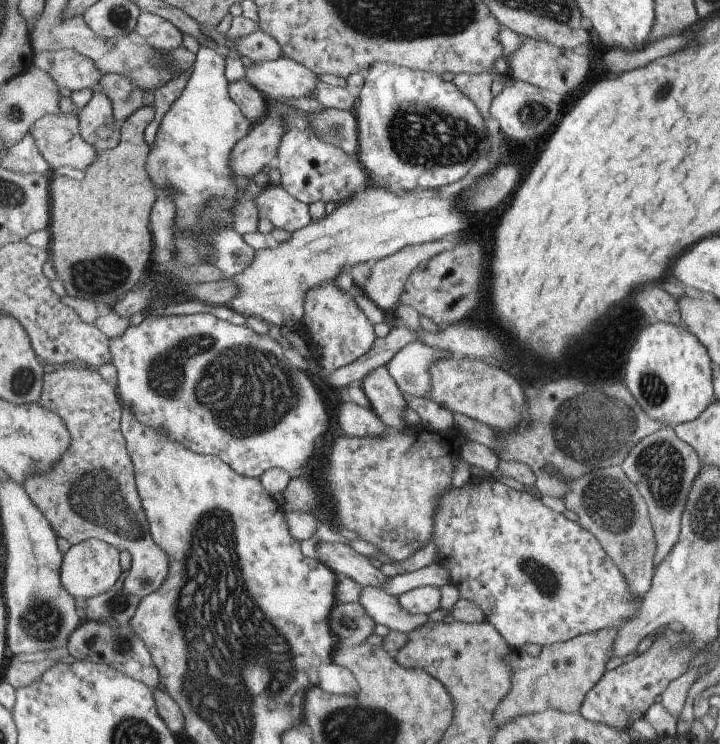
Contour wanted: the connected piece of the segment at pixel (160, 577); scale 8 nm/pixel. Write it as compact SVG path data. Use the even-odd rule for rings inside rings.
M75 366L55 369L54 371L48 369L44 378L44 390L40 398L40 403L47 410L55 411L58 415L61 415L66 420L69 430L72 432L72 445L62 458L61 462L56 464L55 471L45 472L44 475L37 474L29 476L25 484L29 496L32 498L33 502L39 506L44 515L50 520L52 527L56 529L58 536L64 538L72 545L85 542L86 539L101 539L109 544L112 544L113 546L116 546L121 550L121 552L131 552L134 559L132 567L130 568L123 583L122 590L124 592L144 598L148 594L155 592L155 590L159 590L159 588L161 588L161 584L165 582L165 578L167 578L167 574L169 574L169 568L171 568L171 566L169 566L169 558L167 558L167 554L165 554L165 552L163 552L163 550L157 546L156 540L153 538L151 530L149 530L149 520L147 520L147 516L145 516L145 510L143 510L140 492L137 488L136 470L134 468L132 456L128 451L128 442L125 440L125 437L123 437L123 434L121 434L121 414L123 414L123 408L121 407L121 398L119 397L117 388L111 387L108 381L103 380L103 378L101 378L101 374L97 373L97 370L95 372L91 372L91 370L87 370L86 367L75 368Z

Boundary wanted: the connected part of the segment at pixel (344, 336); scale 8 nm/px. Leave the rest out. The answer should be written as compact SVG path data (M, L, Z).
M336 281L326 282L308 292L306 313L303 315L302 321L306 327L306 333L311 337L315 347L320 372L326 375L364 358L371 352L378 339L371 320L353 302L352 296L340 289Z

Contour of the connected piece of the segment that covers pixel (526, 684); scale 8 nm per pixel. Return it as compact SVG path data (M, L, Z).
M613 627L579 635L565 642L545 644L541 646L541 654L536 657L526 655L521 650L509 654L507 662L514 668L512 689L496 710L498 726L505 727L519 717L542 713L549 709L559 709L564 713L579 713L588 692L605 674L603 669L612 656L620 630L619 627Z

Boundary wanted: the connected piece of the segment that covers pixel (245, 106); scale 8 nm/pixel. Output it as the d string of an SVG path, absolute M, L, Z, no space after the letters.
M247 78L230 82L230 95L240 105L241 110L252 122L253 126L267 116L267 98Z

